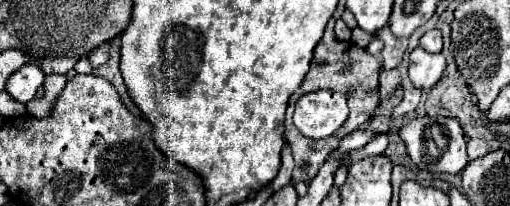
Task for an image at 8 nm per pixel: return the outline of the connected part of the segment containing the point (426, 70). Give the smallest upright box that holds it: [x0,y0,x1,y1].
[409,48,445,90]

